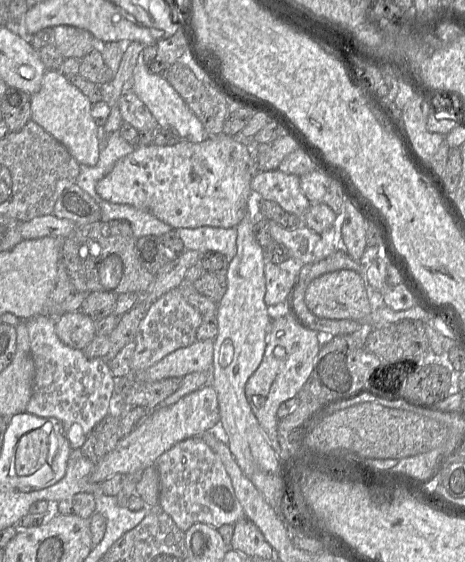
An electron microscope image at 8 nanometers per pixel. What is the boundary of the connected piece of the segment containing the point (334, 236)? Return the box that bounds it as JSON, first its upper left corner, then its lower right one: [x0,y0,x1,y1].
[268,218,341,264]

